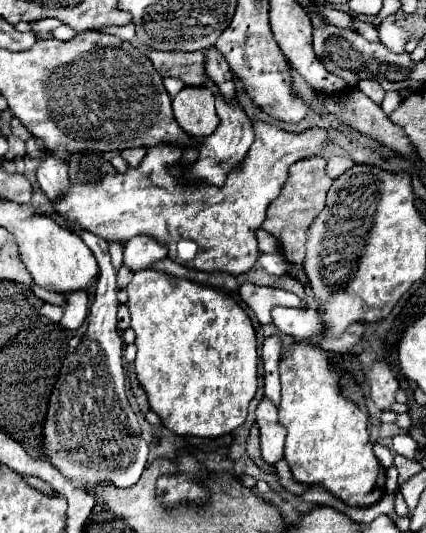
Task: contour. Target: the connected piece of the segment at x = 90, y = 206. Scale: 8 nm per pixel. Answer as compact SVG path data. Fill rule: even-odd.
M253 120L253 128L255 142L245 158L227 174L221 188L175 176L171 170L173 166L181 166L185 148L179 144L161 144L147 148L137 168L105 174L101 182L93 184L71 184L53 202L53 210L63 222L75 222L105 242L125 244L135 236L151 236L169 248L169 258L177 264L181 262L175 252L177 242L183 238L193 240L199 250L193 260L181 262L181 266L205 272L219 270L235 276L245 274L259 258L255 232L265 220L267 206L281 194L289 166L301 158L319 154L329 144L329 132L325 128L291 134L261 120Z

